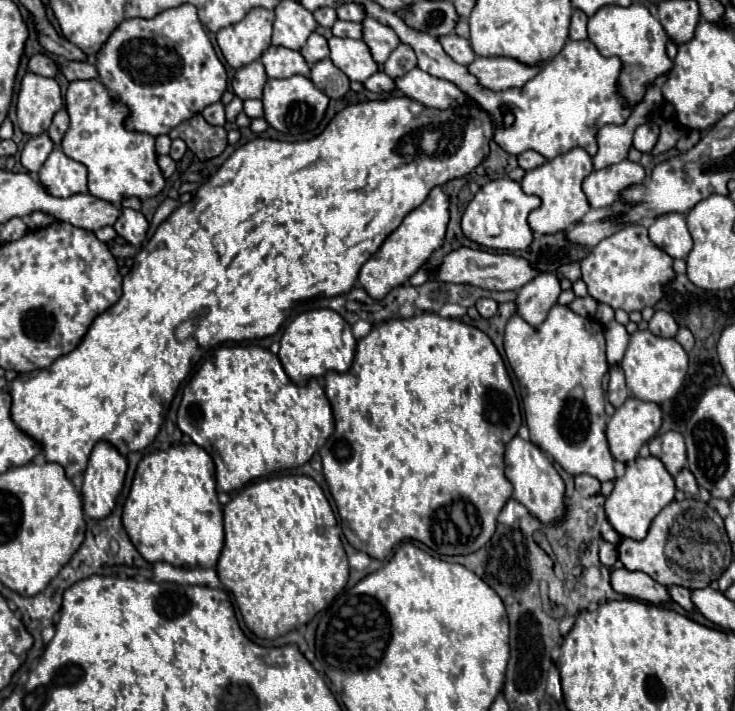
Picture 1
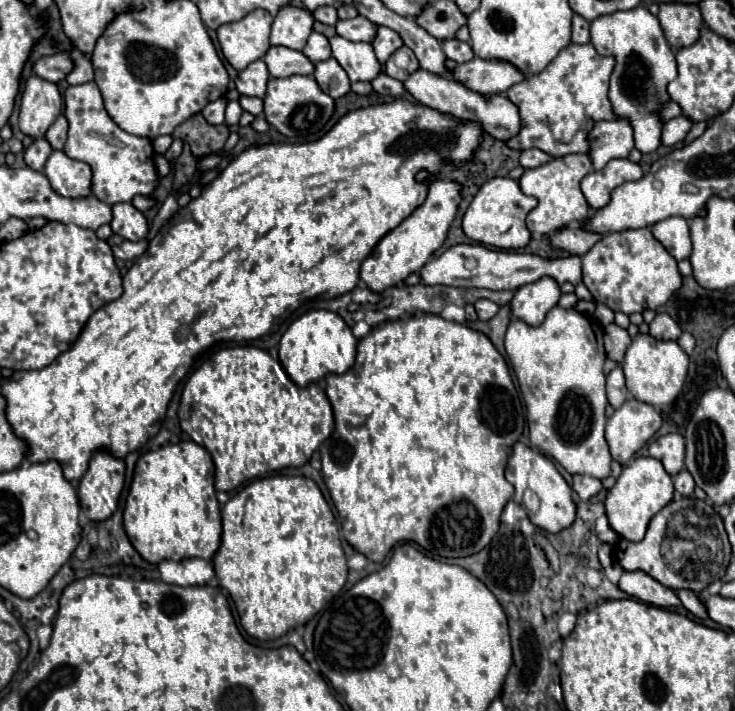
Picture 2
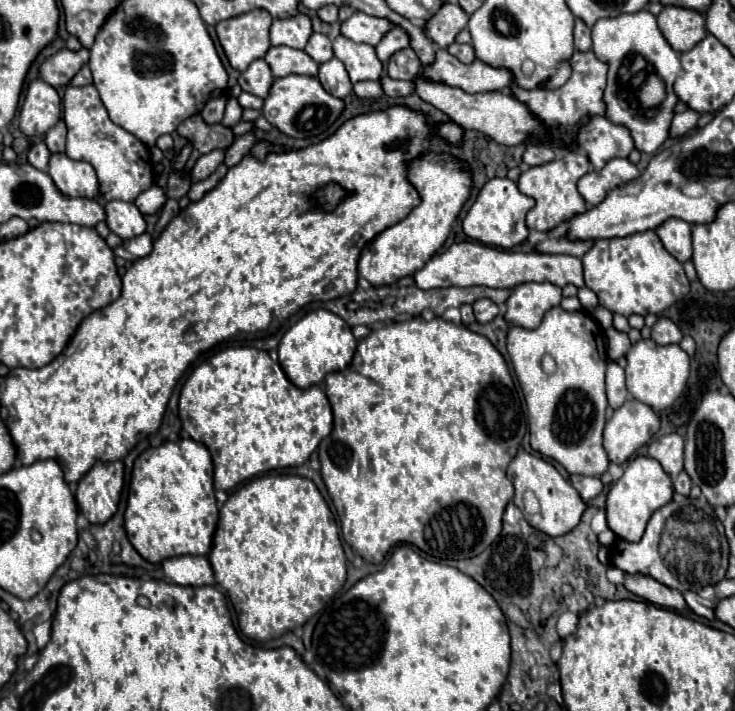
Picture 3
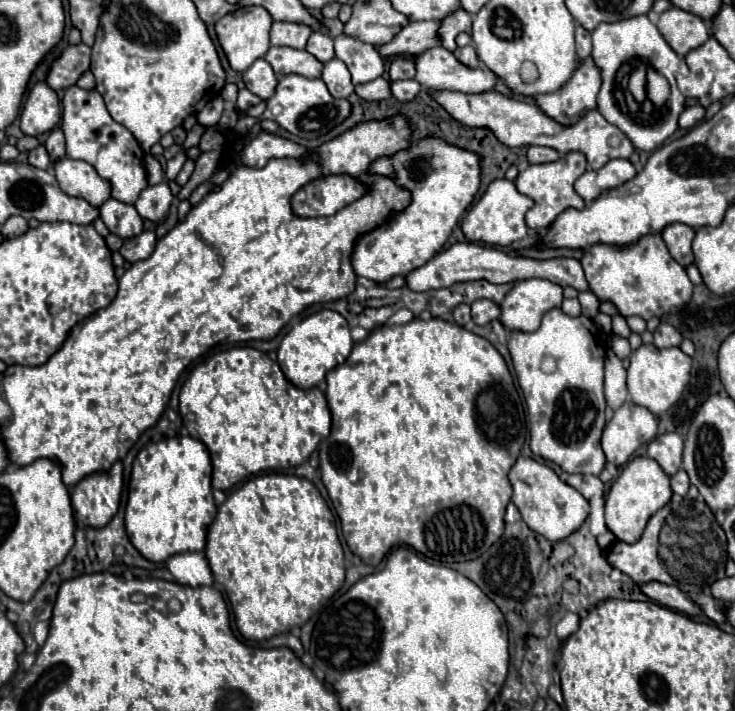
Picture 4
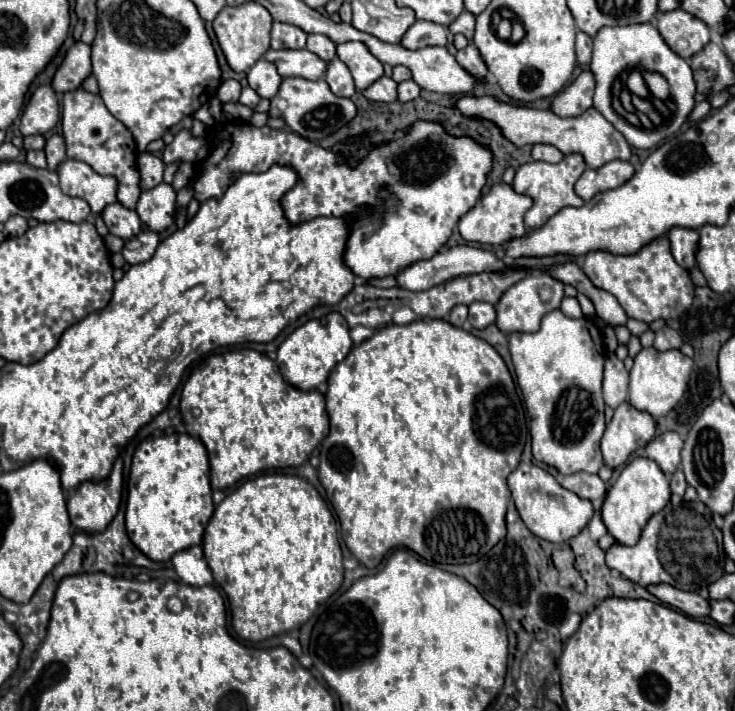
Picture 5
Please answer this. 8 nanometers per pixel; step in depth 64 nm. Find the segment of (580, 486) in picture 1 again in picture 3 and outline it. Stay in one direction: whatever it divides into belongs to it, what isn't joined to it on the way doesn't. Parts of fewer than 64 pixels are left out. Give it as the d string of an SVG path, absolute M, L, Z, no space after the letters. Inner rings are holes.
M574 474L574 476L570 476L570 484L578 490L578 494L582 496L584 502L592 500L592 498L597 497L598 494L602 492L602 482L600 478Z

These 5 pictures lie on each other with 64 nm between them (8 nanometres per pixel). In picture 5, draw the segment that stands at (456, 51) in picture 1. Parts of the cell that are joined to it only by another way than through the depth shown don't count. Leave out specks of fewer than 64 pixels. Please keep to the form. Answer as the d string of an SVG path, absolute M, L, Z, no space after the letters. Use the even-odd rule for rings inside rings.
M468 44L466 48L458 50L456 54L456 60L462 68L466 68L470 74L474 74L476 78L486 78L486 64L478 52L478 48L474 44Z

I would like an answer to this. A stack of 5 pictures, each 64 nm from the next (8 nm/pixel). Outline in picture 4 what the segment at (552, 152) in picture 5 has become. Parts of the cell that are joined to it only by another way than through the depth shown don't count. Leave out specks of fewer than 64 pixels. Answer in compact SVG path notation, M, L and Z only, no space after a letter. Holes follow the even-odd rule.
M528 146L528 162L530 164L544 164L544 162L554 162L558 160L558 152L546 146Z

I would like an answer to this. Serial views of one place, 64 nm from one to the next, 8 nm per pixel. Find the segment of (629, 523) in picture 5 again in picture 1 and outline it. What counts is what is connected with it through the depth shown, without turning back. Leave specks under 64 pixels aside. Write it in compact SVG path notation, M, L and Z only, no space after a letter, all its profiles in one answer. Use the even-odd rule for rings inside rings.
M654 456L636 458L634 462L626 464L626 474L614 480L614 490L606 498L606 516L620 536L626 536L632 540L644 540L648 534L650 522L666 504L674 500L674 494L676 494L674 478L668 474L660 458L654 458Z

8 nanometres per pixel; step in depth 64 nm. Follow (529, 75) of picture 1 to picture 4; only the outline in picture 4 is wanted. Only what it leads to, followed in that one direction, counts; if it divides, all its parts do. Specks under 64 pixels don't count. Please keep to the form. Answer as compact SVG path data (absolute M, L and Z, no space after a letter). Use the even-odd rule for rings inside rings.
M434 46L416 58L416 80L426 90L456 90L456 92L488 92L500 80L492 70L478 66L470 68L456 60L446 48Z

